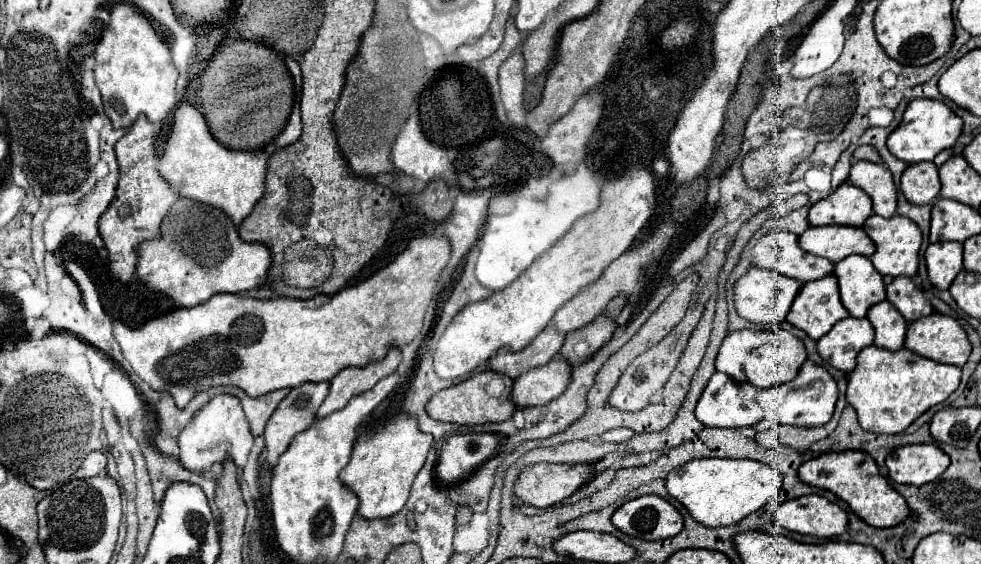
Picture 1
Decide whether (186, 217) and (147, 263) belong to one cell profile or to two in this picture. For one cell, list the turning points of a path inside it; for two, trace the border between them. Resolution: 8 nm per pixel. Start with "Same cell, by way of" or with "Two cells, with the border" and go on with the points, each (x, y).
Same cell, by way of (167, 242)

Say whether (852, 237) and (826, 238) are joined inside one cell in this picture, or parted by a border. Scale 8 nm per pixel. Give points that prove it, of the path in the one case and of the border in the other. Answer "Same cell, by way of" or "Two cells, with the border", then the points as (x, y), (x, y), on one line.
Same cell, by way of (828, 242)

